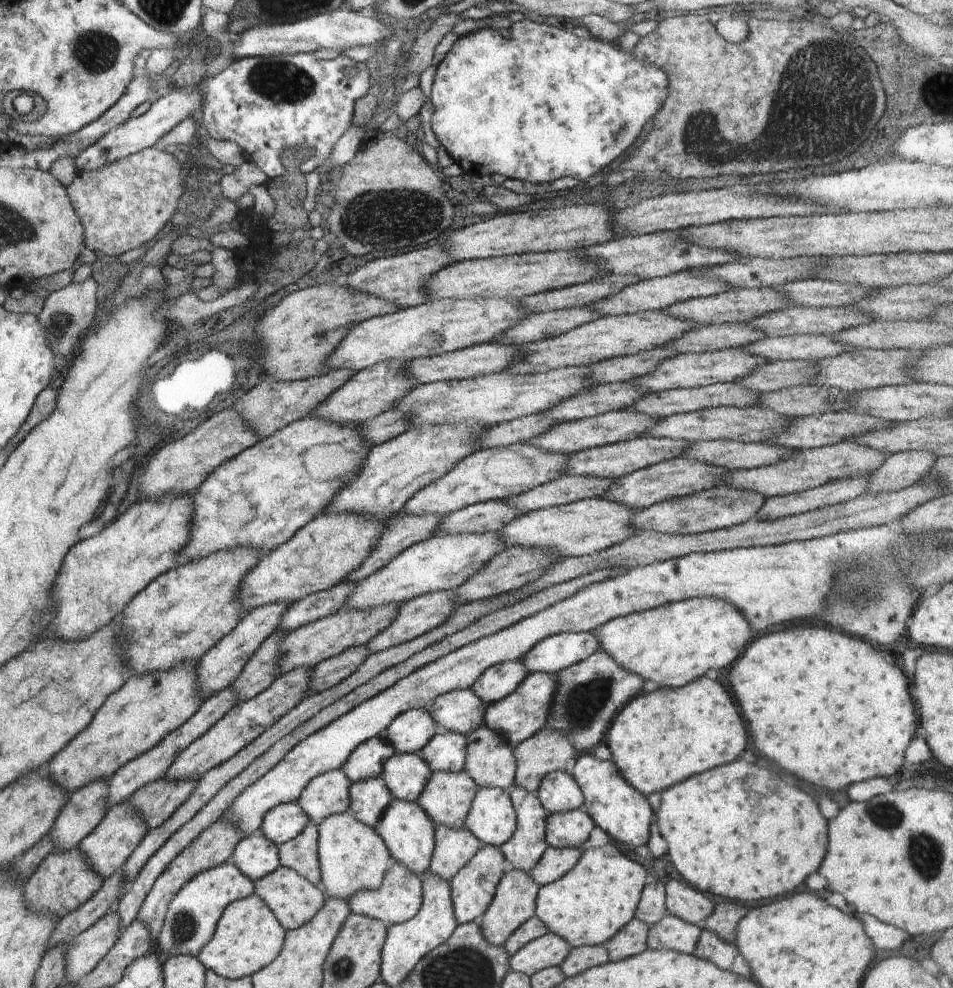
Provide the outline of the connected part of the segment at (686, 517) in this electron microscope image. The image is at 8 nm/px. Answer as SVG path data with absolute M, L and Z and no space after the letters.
M719 485L710 488L710 490L702 490L702 492L696 492L696 494L682 498L672 498L672 500L666 500L666 502L656 503L648 508L638 510L632 516L632 526L636 530L642 531L695 535L748 522L756 515L756 512L759 512L764 502L766 502L764 494Z

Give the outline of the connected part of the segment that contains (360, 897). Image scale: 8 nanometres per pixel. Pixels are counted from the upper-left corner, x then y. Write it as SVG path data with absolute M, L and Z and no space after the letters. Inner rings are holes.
M391 859L384 875L382 886L378 890L362 890L348 900L351 912L380 919L387 926L410 920L420 910L423 903L422 881L410 872L404 864Z

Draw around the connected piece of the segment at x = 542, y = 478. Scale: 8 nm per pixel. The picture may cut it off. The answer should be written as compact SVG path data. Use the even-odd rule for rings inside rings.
M526 442L514 443L506 448L480 449L468 458L460 460L448 474L438 478L416 492L401 508L406 515L424 516L424 514L447 515L467 506L486 501L507 501L520 496L536 486L558 480L566 475L566 458L568 455L558 452L546 452Z

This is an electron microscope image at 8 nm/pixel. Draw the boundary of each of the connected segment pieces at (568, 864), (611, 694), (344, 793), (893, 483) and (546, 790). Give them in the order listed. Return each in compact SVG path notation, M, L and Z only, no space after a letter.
M548 845L544 854L540 857L540 862L531 870L532 880L542 887L546 884L562 878L566 872L572 870L580 860L584 847L578 848L554 848Z
M600 647L588 658L558 673L557 677L558 688L550 704L550 716L544 722L542 730L558 729L560 734L566 735L566 740L570 740L576 750L596 746L611 726L614 714L624 708L632 698L640 695L645 682L638 674L632 674L616 664L616 660Z
M342 769L331 770L310 780L298 802L315 825L332 814L344 814L350 804L351 782Z
M924 451L899 452L887 455L884 464L872 473L863 494L882 494L914 486L936 462L936 454Z
M565 770L549 772L537 790L542 806L549 814L578 810L584 804L584 795L574 777Z

